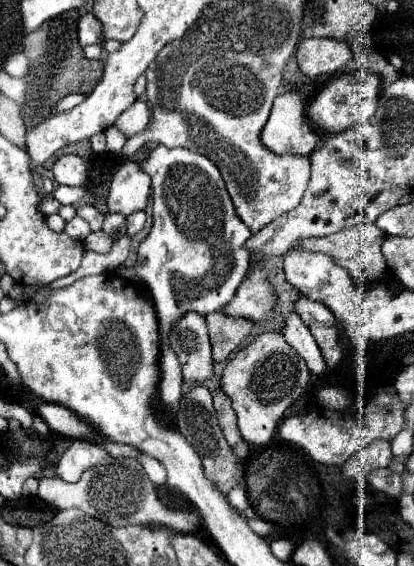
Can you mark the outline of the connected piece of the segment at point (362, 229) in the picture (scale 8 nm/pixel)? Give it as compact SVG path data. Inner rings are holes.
M374 223L370 225L356 225L356 227L346 227L344 231L332 233L328 237L318 237L318 239L304 239L298 243L298 247L304 247L304 251L316 251L332 257L332 261L340 267L344 267L354 282L362 287L372 282L381 282L389 270L386 259L382 255L382 241L386 239L386 233L378 229Z

